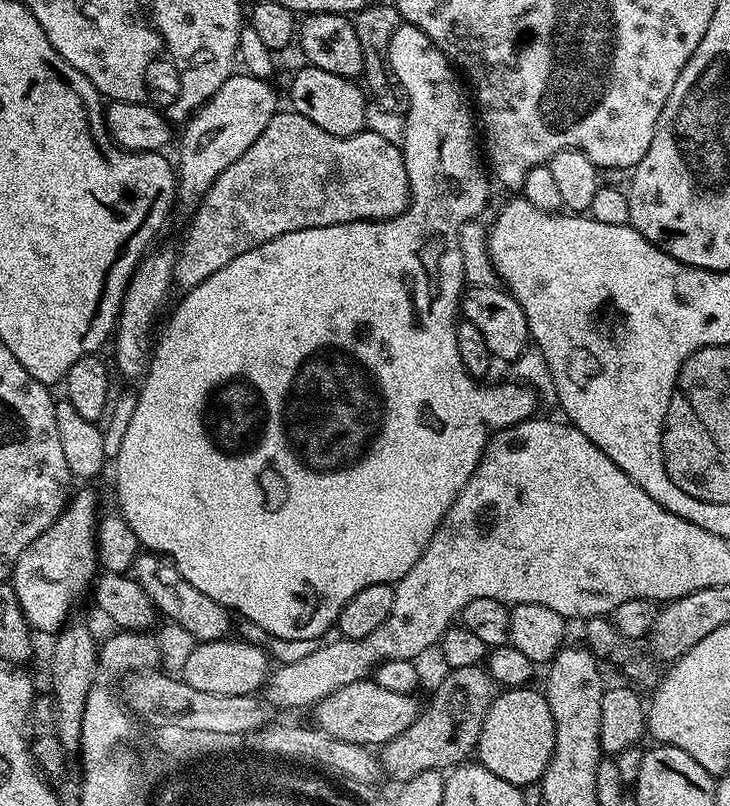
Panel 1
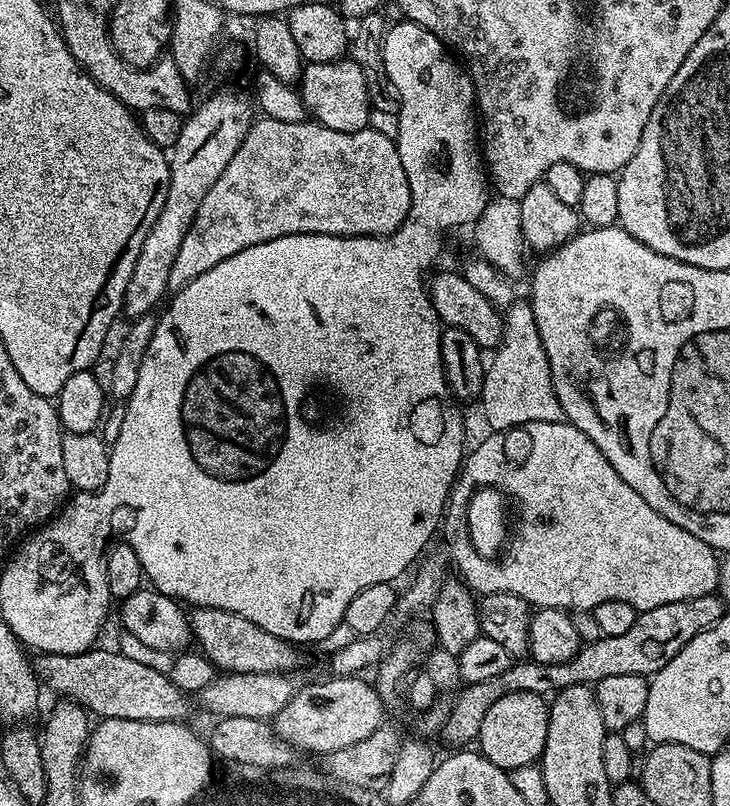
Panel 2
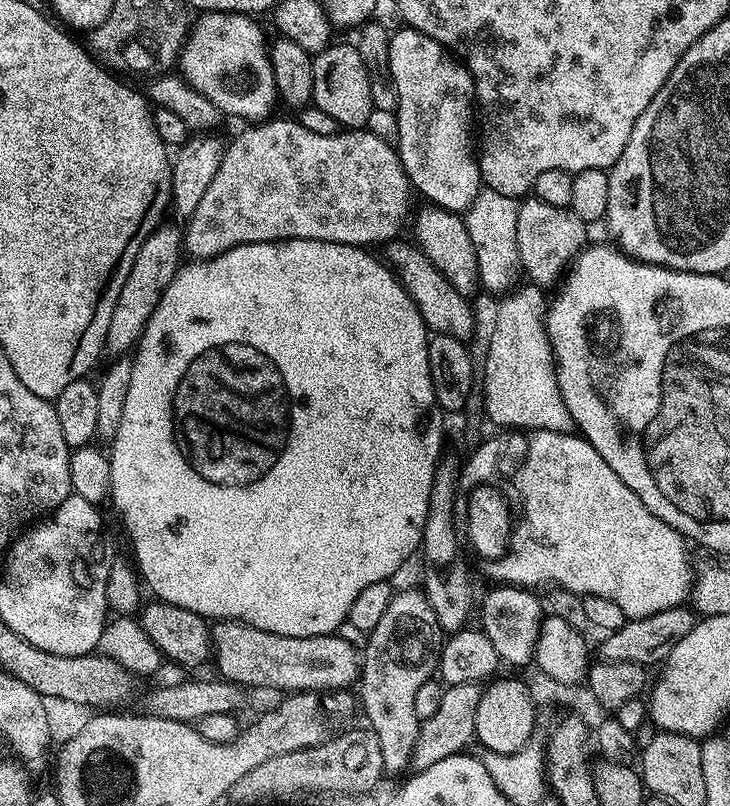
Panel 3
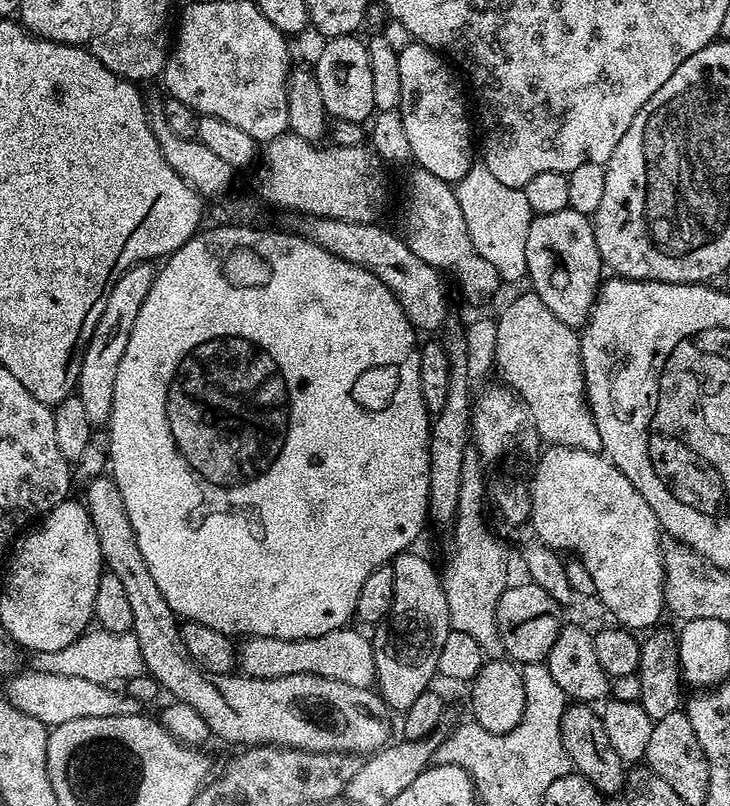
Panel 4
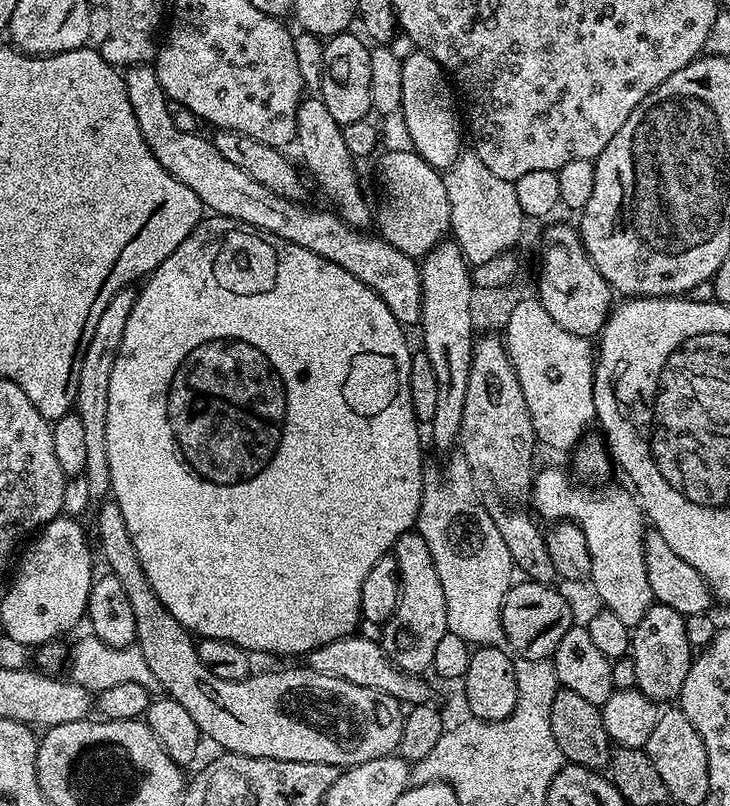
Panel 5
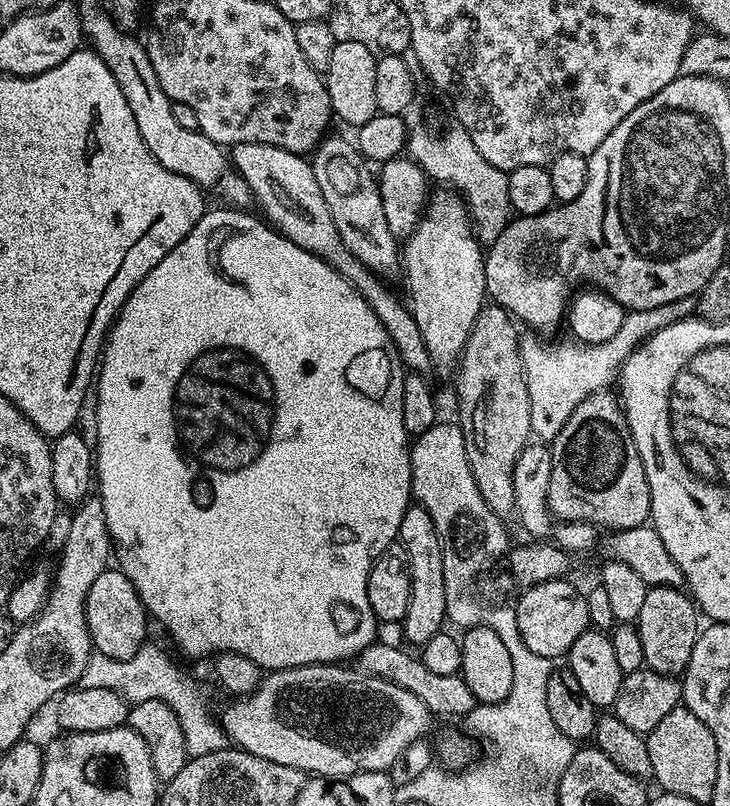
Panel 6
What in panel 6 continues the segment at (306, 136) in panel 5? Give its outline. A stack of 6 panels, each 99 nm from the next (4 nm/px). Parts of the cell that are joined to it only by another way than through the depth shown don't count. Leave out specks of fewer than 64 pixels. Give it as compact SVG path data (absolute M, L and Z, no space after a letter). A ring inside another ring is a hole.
M325 135L310 156L314 179L322 189L326 206L330 206L330 218L334 218L338 234L354 258L361 260L381 278L399 277L402 272L402 248L397 236L390 234L390 226L386 223L386 210L382 210L382 194L377 177L369 161L364 159L351 139L343 140L340 136L332 135Z

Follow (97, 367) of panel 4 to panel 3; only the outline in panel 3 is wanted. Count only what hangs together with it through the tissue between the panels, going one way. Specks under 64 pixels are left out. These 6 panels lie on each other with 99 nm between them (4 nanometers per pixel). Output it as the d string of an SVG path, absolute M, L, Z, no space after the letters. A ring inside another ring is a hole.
M161 223L138 250L134 262L130 266L130 274L126 274L126 282L122 282L122 291L118 294L118 302L114 306L114 314L110 314L110 326L106 326L104 352L112 358L120 358L135 349L140 335L146 330L146 322L150 322L150 314L162 302L162 294L166 294L166 286L176 276L182 266L182 245L184 233L178 227Z

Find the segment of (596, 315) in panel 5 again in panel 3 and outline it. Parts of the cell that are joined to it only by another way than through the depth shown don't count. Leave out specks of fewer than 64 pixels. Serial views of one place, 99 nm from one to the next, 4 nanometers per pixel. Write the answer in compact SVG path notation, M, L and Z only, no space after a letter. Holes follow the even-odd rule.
M528 198L520 204L517 220L517 246L521 256L523 275L536 286L549 286L569 271L570 265L584 251L589 225L578 218L572 209L550 206L535 198Z

